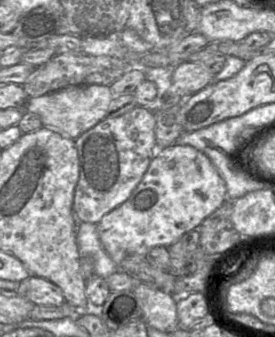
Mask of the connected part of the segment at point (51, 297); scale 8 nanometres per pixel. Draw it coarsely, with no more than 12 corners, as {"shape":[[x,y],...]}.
{"shape":[[34,275],[17,293],[34,305],[66,303],[58,286]]}

